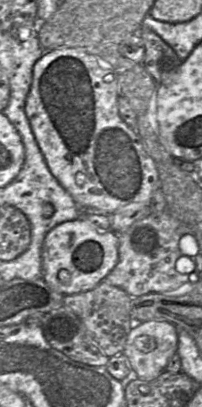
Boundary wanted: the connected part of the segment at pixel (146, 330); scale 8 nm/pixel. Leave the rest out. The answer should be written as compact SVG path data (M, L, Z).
M151 320L133 326L123 355L129 367L144 380L157 378L178 351L178 328L169 321Z

